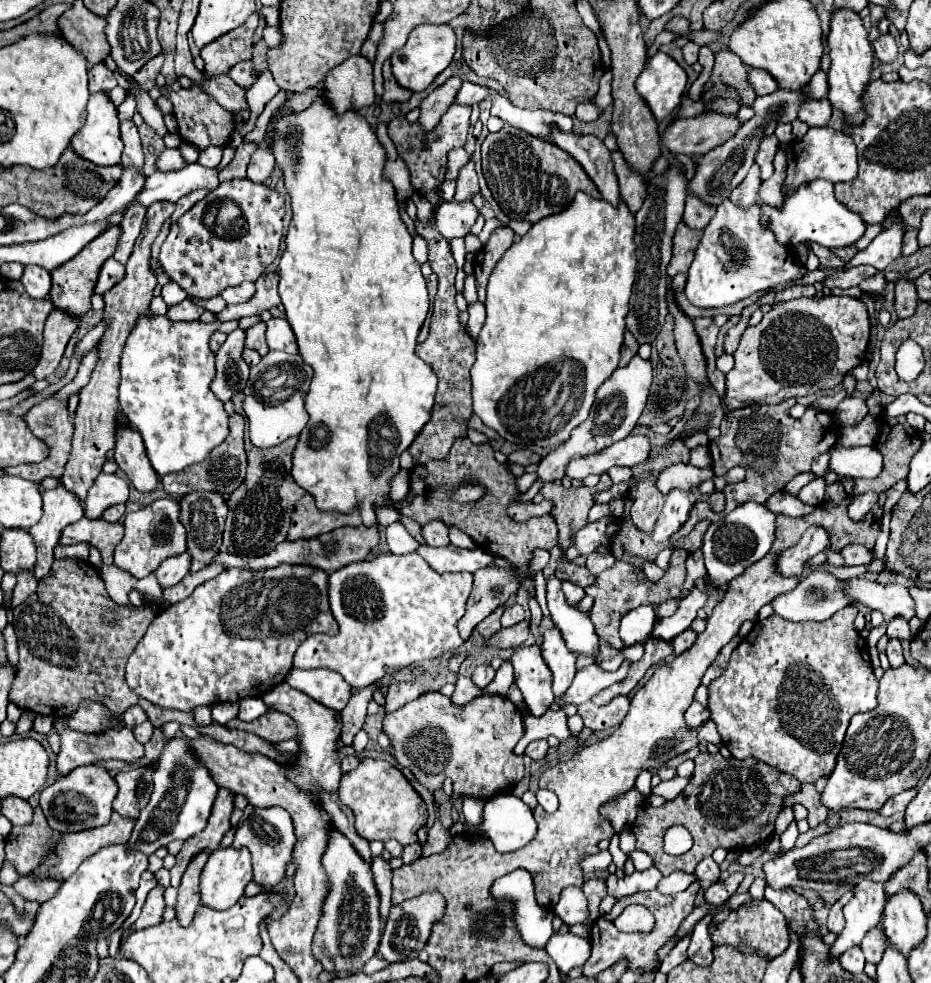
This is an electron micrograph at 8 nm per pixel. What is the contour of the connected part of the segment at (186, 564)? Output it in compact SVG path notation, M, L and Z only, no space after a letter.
M184 552L184 554L178 554L178 556L172 556L172 558L164 560L154 570L154 574L158 578L160 588L164 590L164 588L170 588L170 586L178 584L188 574L188 570L190 570L190 556L188 556L188 552Z

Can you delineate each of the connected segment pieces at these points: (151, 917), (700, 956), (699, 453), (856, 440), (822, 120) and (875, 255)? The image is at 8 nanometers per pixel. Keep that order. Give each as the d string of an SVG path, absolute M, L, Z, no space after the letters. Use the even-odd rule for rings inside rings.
M156 886L156 888L152 888L152 890L148 892L148 898L146 898L146 902L144 902L144 908L142 908L140 918L132 924L132 928L130 928L124 936L128 936L128 934L134 932L134 930L140 930L140 928L154 926L154 924L158 924L158 922L162 920L162 912L164 912L162 892L164 892L162 886Z
M728 901L725 902L719 910L713 913L706 914L696 926L694 932L690 936L690 946L688 946L688 960L698 964L698 966L710 966L712 964L712 940L708 936L708 924L712 922L712 917L715 913L721 912L728 906Z
M698 446L690 452L690 464L696 468L712 468L712 458L708 454L708 448Z
M866 416L856 426L844 426L838 442L842 446L874 446L878 434L878 420L874 416Z
M826 100L802 102L798 110L798 120L806 122L808 126L826 126L830 116L832 116L832 106Z
M884 230L884 232L880 232L866 250L858 252L846 264L846 268L872 265L874 268L878 268L878 270L884 270L892 260L896 260L900 256L902 236L904 236L902 230Z

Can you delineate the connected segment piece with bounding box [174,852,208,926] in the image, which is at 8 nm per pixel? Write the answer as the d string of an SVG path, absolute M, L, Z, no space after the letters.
M200 852L186 868L182 882L178 886L178 900L176 900L174 910L176 910L176 918L178 918L180 926L188 926L192 922L196 908L200 906L198 878L200 878L200 872L202 872L206 860L208 860L208 852Z

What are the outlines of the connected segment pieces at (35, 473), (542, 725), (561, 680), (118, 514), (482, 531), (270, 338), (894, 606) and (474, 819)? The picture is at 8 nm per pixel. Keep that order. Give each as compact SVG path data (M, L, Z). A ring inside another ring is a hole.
M94 346L94 348L84 356L84 360L82 360L82 364L80 364L80 368L78 368L76 378L74 378L70 384L66 384L66 386L64 386L60 392L56 392L50 400L44 400L42 404L30 408L30 410L24 414L24 422L28 422L28 428L32 430L32 434L36 434L36 438L40 438L40 440L48 446L50 452L48 452L48 458L46 458L44 462L38 462L38 464L20 464L20 466L6 466L6 468L2 468L6 474L10 474L10 476L20 476L20 478L30 480L30 482L36 482L36 484L40 484L40 482L42 482L44 478L48 478L48 476L52 476L52 478L62 478L64 466L66 466L68 456L70 456L70 450L72 450L72 432L74 432L74 426L72 426L72 422L70 422L70 418L68 418L68 398L70 398L72 394L78 394L78 392L82 390L82 386L90 380L90 374L92 374L96 362L98 362L98 354L96 354L96 346Z
M548 710L544 716L540 718L524 718L524 736L516 746L516 754L522 756L526 744L530 744L536 738L548 738L548 736L556 736L560 742L572 740L574 736L568 732L566 726L566 714L562 710Z
M556 626L544 632L542 658L548 664L548 668L552 670L554 694L556 694L556 698L560 698L566 692L566 688L572 684L572 678L576 674L578 656L566 648L564 638L562 638L560 630L556 630Z
M116 504L116 506L108 508L108 510L104 510L102 518L108 520L108 522L120 522L124 518L124 504Z
M468 438L456 440L452 450L448 452L448 456L444 460L432 460L428 464L418 464L412 472L410 472L410 492L406 496L404 502L396 504L396 502L388 502L388 506L394 506L398 510L402 510L404 516L416 520L420 526L432 522L432 520L440 520L444 522L448 528L456 526L462 532L470 534L474 538L474 542L488 550L494 556L502 556L506 558L512 566L516 566L522 574L528 576L528 564L532 560L532 552L536 548L544 548L544 550L552 550L558 544L558 528L556 522L548 516L542 518L532 518L528 522L514 522L506 516L506 506L516 502L516 496L520 494L516 484L514 484L514 476L508 472L506 464L498 464L494 460L494 452L492 448L480 448L474 446ZM462 480L474 480L474 484L484 484L488 488L486 496L478 502L472 504L458 504L458 502L450 502L450 494L452 490L458 490L462 484Z
M284 318L268 320L266 342L268 342L270 350L282 350L282 352L288 352L288 354L298 354L294 332Z
M852 578L848 582L846 590L858 602L880 610L884 617L884 623L881 626L870 630L868 646L877 645L879 639L885 635L888 622L892 618L898 618L898 616L904 618L904 620L914 618L914 600L910 598L908 588L904 588L904 586L898 586L898 584L882 586L878 582L870 582L870 580L864 580L864 578Z
M464 798L464 800L462 800L462 814L464 814L466 822L478 824L478 822L480 822L480 814L482 814L482 806L484 806L484 800Z

